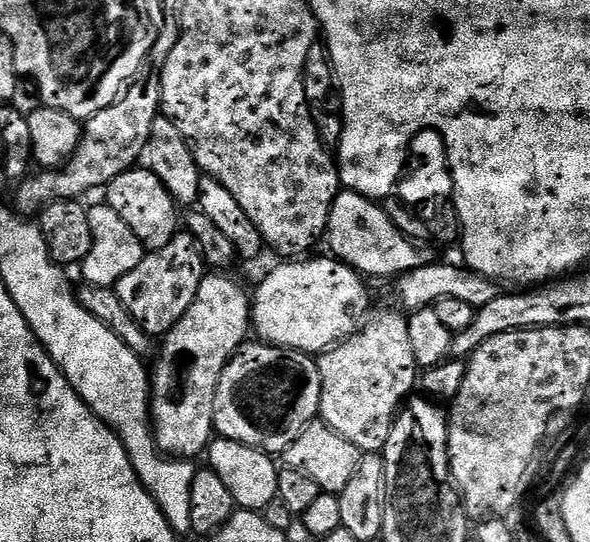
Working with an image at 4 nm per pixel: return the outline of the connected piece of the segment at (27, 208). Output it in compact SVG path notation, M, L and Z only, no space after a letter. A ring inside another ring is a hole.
M154 76L154 78L146 78L135 80L129 83L128 89L124 96L119 97L117 102L111 104L108 108L104 108L100 112L96 112L92 117L85 119L82 126L82 138L78 141L78 150L71 156L70 161L61 168L46 168L37 174L31 173L17 187L18 190L18 206L17 209L23 215L34 216L39 212L52 205L54 202L69 202L71 200L81 199L81 194L86 194L89 190L104 188L108 183L120 176L120 172L135 169L139 165L140 159L145 155L146 145L148 144L148 136L152 136L152 120L160 117L162 108L162 79Z

